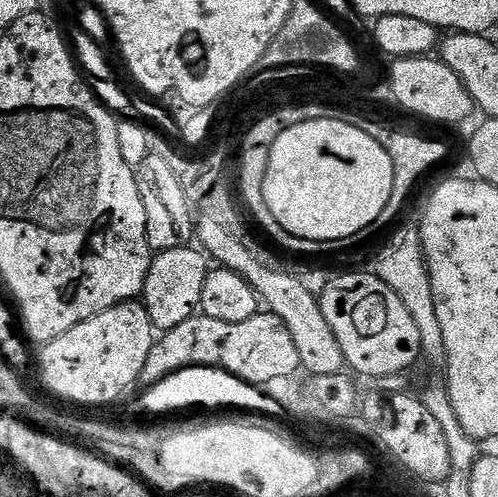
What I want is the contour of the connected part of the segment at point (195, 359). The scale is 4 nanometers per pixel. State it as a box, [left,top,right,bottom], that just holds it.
[141,309,301,388]

